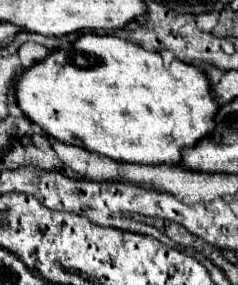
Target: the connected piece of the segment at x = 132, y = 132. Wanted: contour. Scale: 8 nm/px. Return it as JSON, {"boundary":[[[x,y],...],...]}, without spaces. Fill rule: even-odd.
{"boundary":[[[86,34],[86,36],[80,36],[74,44],[66,46],[66,48],[60,48],[56,52],[50,52],[50,56],[46,56],[42,62],[34,64],[32,68],[28,68],[26,72],[20,74],[18,82],[16,82],[16,102],[18,106],[26,112],[26,116],[38,124],[50,138],[54,140],[60,140],[64,144],[76,144],[76,146],[84,146],[86,150],[90,152],[96,152],[96,154],[102,154],[102,156],[108,156],[112,160],[118,160],[118,162],[130,162],[130,164],[166,164],[166,166],[178,166],[180,160],[182,160],[182,154],[180,150],[182,148],[190,148],[194,144],[198,144],[198,140],[202,140],[204,136],[208,136],[212,130],[214,130],[214,124],[216,124],[216,114],[218,114],[218,100],[212,98],[212,84],[206,76],[204,70],[200,70],[198,66],[194,64],[186,64],[186,62],[180,62],[178,58],[174,58],[168,68],[164,66],[164,60],[158,52],[150,52],[150,50],[144,50],[140,44],[134,44],[134,42],[128,42],[128,40],[122,40],[122,38],[116,38],[116,36],[96,36],[96,34]]]}

